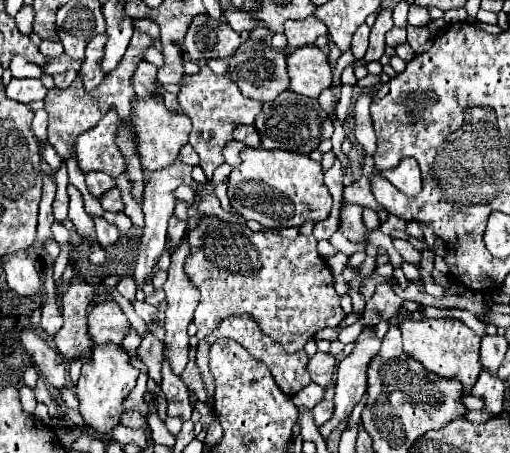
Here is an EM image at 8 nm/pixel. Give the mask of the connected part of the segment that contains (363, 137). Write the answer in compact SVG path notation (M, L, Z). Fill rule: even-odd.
M360 92L354 106L352 106L354 108L352 136L364 148L364 152L368 156L372 156L376 152L376 136L374 136L374 128L372 128L372 122L370 122L370 112L368 112L370 102L372 102L372 92Z

